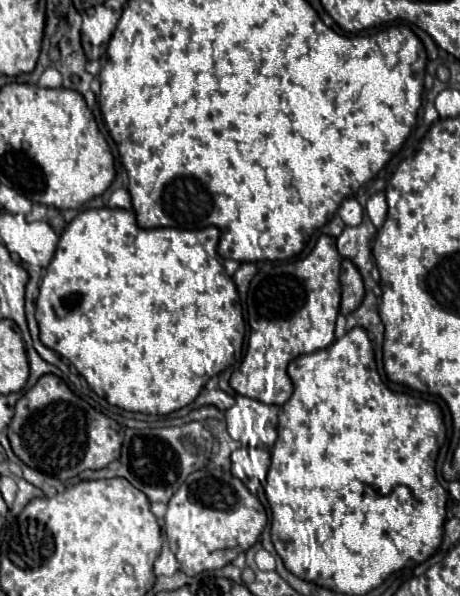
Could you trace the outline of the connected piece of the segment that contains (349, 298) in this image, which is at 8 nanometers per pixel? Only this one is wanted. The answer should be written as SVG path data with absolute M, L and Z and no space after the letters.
M343 259L343 263L341 263L341 287L343 287L343 293L341 293L339 313L349 315L351 311L355 311L361 305L363 293L365 293L363 279L361 279L357 267L349 259Z

